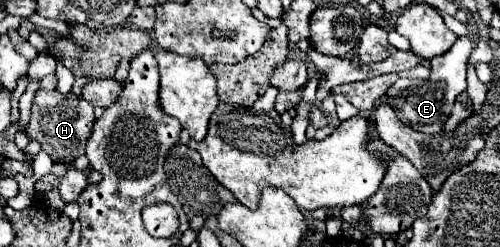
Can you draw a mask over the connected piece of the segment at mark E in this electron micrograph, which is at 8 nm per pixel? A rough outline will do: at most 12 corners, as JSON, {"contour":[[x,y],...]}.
{"contour":[[471,38],[431,58],[431,84],[397,80],[385,102],[409,128],[441,132],[467,88]]}

